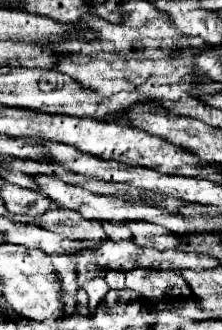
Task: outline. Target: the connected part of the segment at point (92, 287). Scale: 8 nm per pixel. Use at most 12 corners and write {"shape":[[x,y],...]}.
{"shape":[[101,277],[88,281],[83,289],[89,309],[96,309],[110,290]]}

